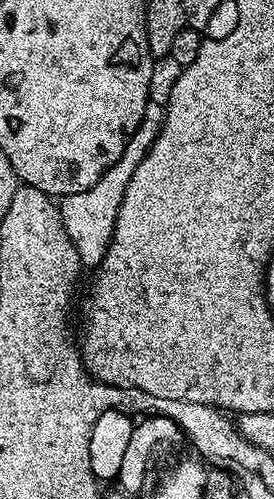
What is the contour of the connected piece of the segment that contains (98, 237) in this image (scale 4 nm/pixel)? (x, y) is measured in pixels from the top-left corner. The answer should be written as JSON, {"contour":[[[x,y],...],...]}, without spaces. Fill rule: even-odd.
{"contour":[[[150,102],[145,107],[141,124],[135,130],[135,134],[127,137],[119,162],[115,162],[115,166],[111,166],[107,170],[107,174],[103,174],[103,178],[99,178],[99,182],[95,182],[95,186],[91,186],[87,190],[79,190],[79,194],[60,197],[59,207],[63,226],[67,229],[67,235],[71,238],[75,250],[79,250],[79,258],[86,269],[96,270],[101,267],[103,258],[113,241],[115,226],[119,218],[119,206],[123,206],[123,194],[127,194],[127,184],[131,182],[131,174],[135,174],[135,168],[139,166],[139,162],[143,162],[143,158],[149,147],[155,142],[164,120],[165,104]]]}

